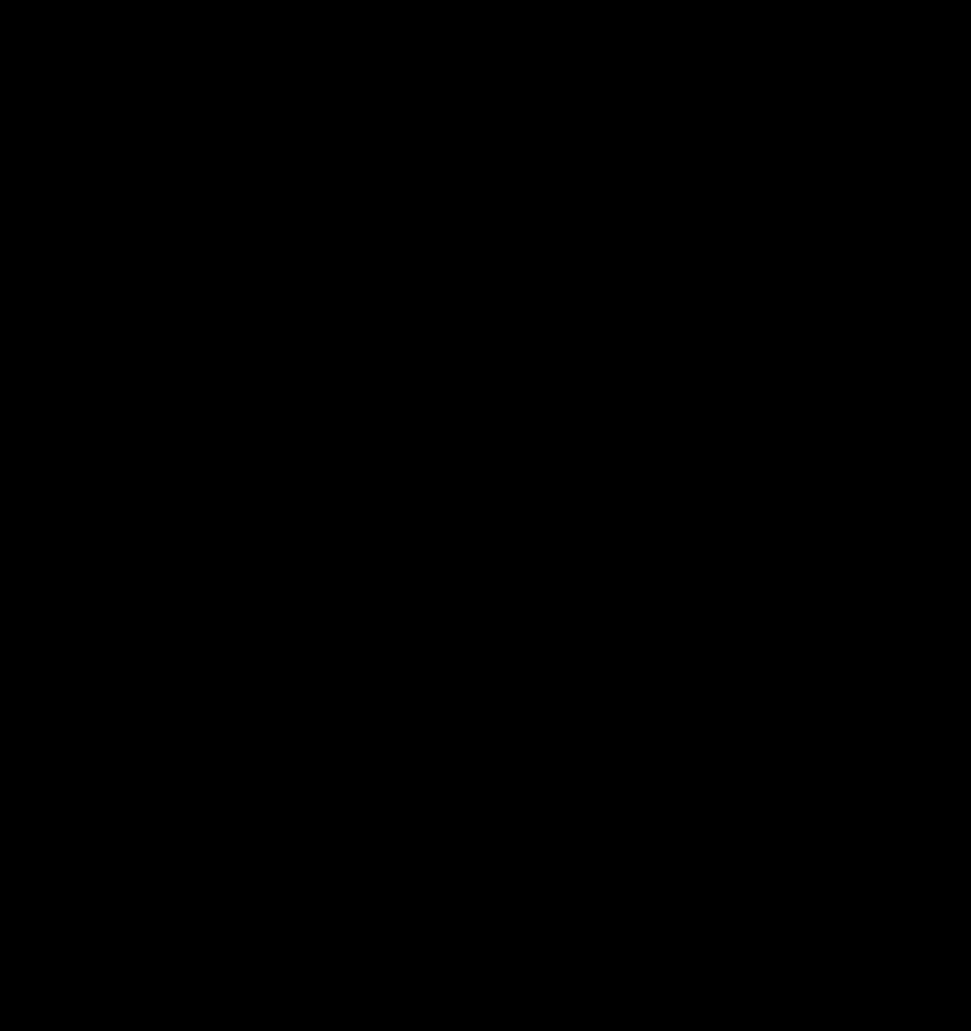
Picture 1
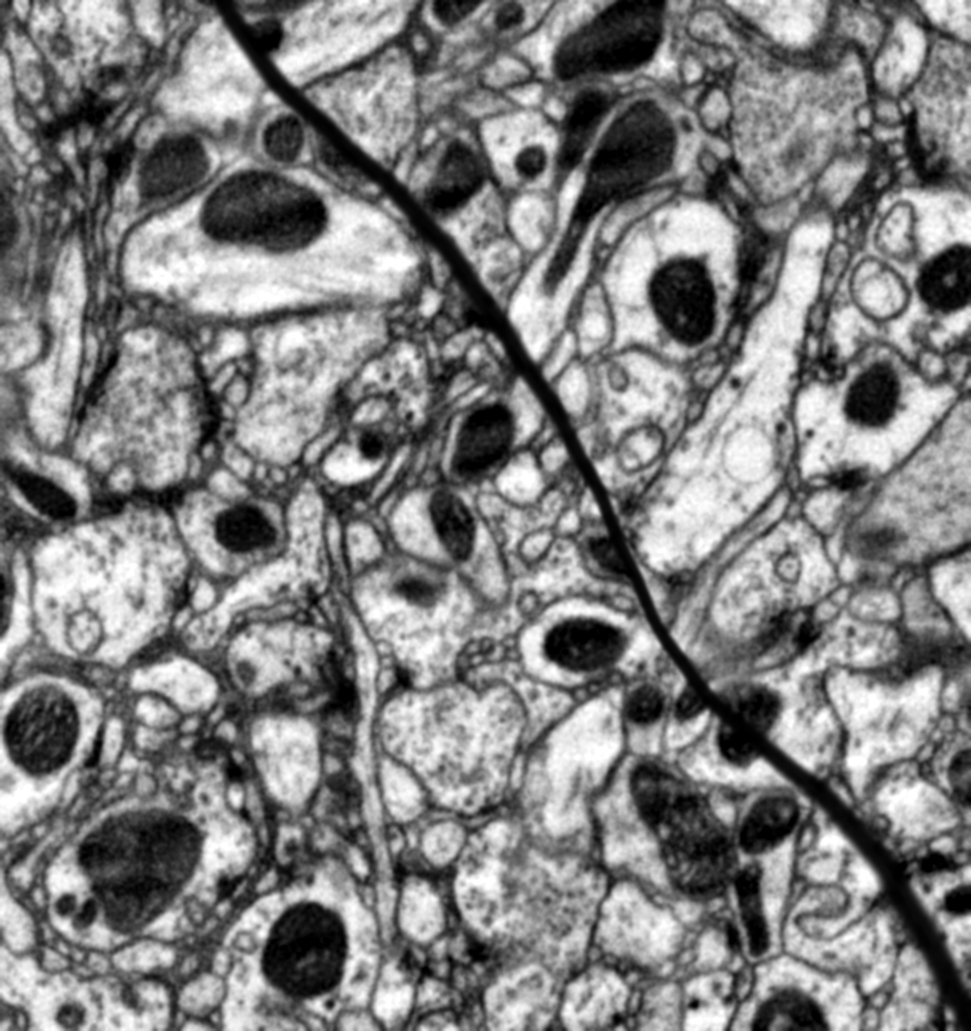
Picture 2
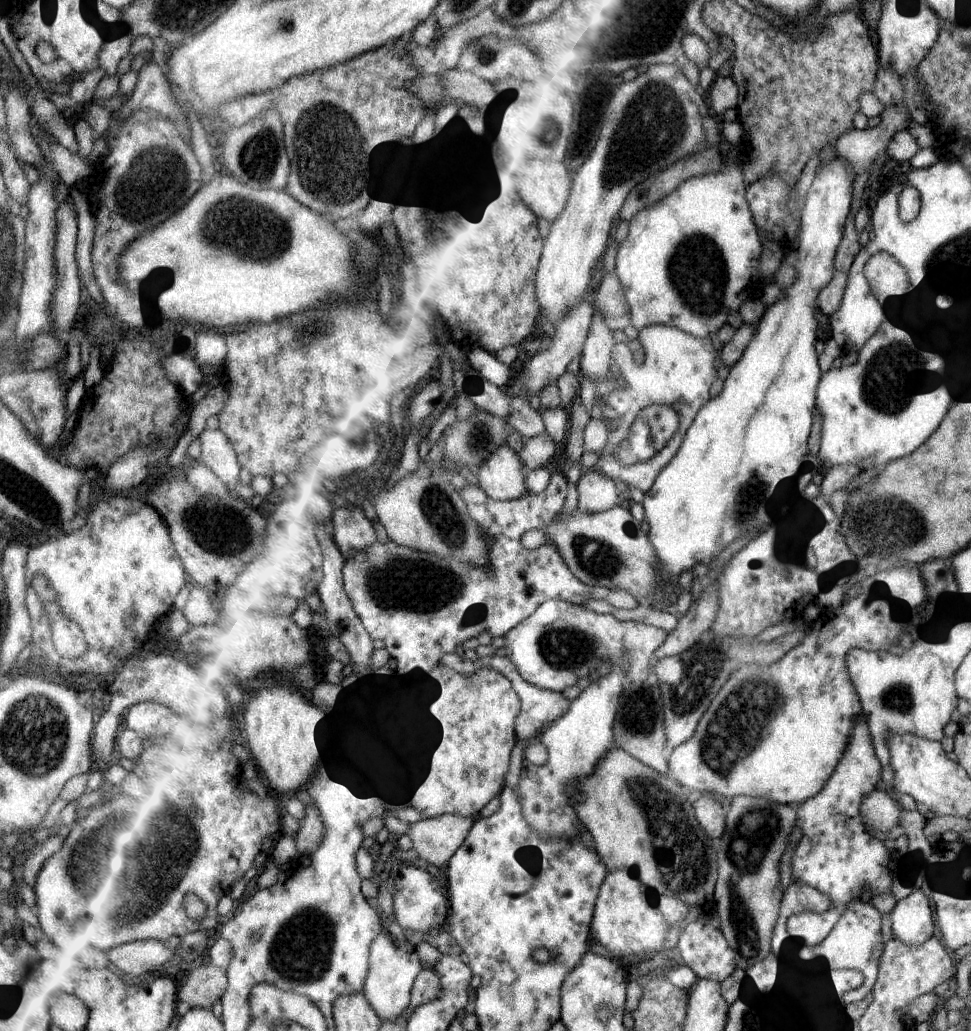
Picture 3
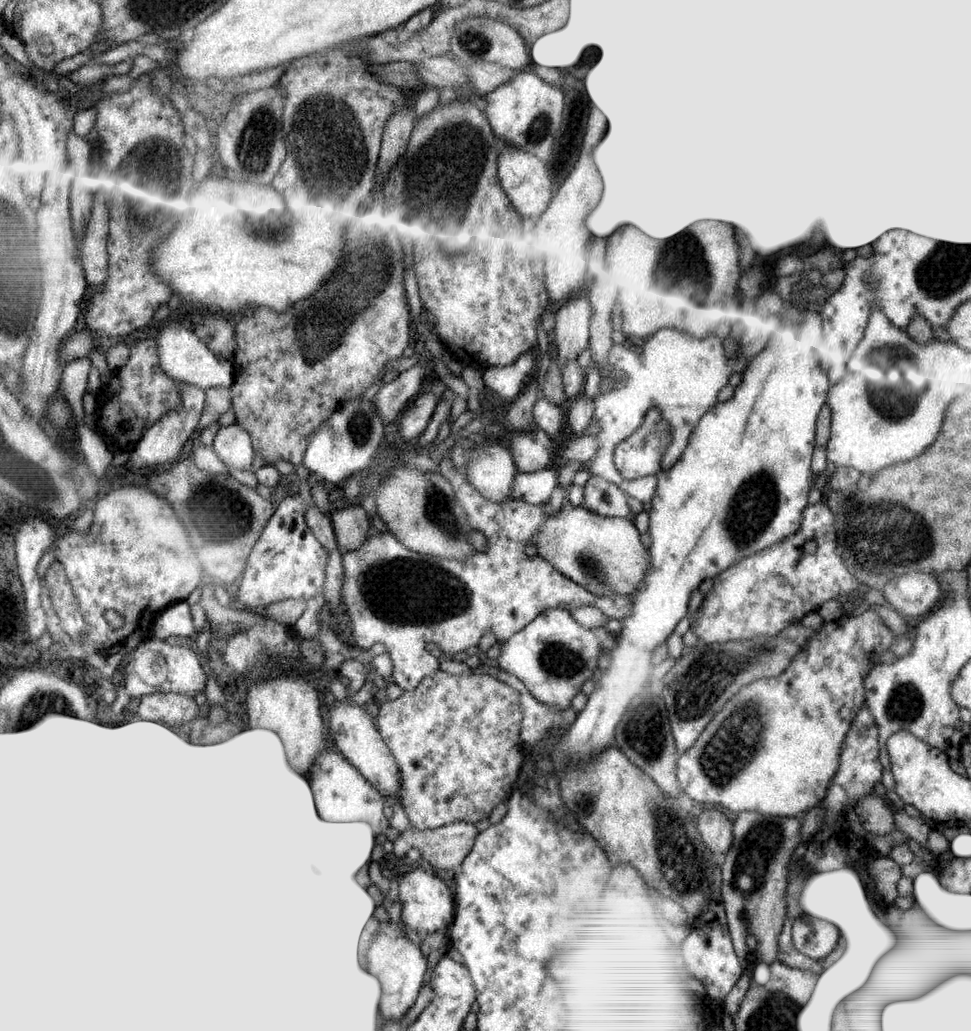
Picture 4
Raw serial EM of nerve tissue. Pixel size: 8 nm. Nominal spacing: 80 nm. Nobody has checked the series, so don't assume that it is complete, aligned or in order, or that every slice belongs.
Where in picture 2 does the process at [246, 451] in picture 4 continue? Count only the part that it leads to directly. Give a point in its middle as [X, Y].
[242, 465]

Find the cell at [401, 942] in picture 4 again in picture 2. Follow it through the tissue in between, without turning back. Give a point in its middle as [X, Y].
[394, 1000]

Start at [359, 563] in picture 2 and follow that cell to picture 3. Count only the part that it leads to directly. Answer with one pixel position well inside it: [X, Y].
[353, 533]

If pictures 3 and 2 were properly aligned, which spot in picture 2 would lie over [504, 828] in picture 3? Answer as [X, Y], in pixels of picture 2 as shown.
[509, 829]

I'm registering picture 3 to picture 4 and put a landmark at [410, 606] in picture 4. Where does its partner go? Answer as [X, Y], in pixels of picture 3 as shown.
[406, 597]

